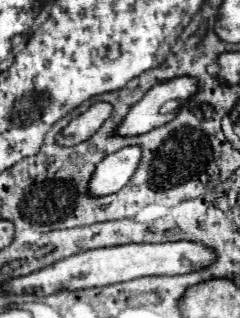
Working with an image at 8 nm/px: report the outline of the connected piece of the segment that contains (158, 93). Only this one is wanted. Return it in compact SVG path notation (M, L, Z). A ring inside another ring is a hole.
M188 76L156 84L154 88L146 92L146 96L140 102L136 102L128 110L122 124L118 124L116 134L118 136L138 136L138 134L146 134L170 122L176 116L176 112L168 112L164 106L168 102L184 102L194 92L196 92L196 80Z

